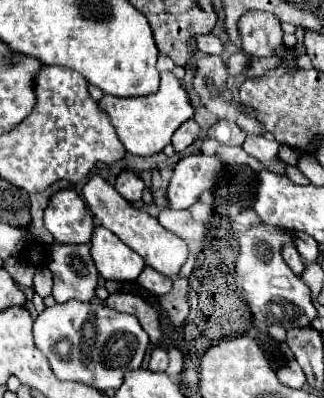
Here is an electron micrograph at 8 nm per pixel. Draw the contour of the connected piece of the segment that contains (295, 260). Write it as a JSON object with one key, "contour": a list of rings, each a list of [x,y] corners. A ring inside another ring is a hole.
{"contour":[[[289,243],[289,245],[285,245],[283,247],[283,259],[285,259],[285,263],[293,269],[293,273],[297,273],[297,275],[301,275],[303,273],[303,259],[301,259],[301,255],[299,255],[299,251],[295,249],[295,245],[293,243]]]}

